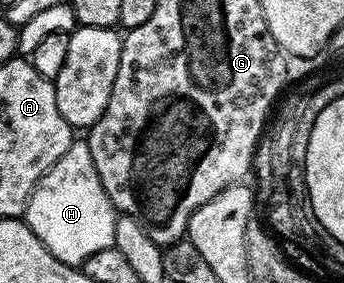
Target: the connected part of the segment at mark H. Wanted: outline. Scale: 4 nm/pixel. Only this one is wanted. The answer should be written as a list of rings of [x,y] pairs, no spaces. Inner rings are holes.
[[[76,139],[57,158],[57,162],[39,180],[27,204],[25,223],[36,238],[49,249],[62,264],[82,265],[97,250],[105,250],[115,243],[117,213],[111,199],[101,186],[93,154],[89,154],[86,139]]]

